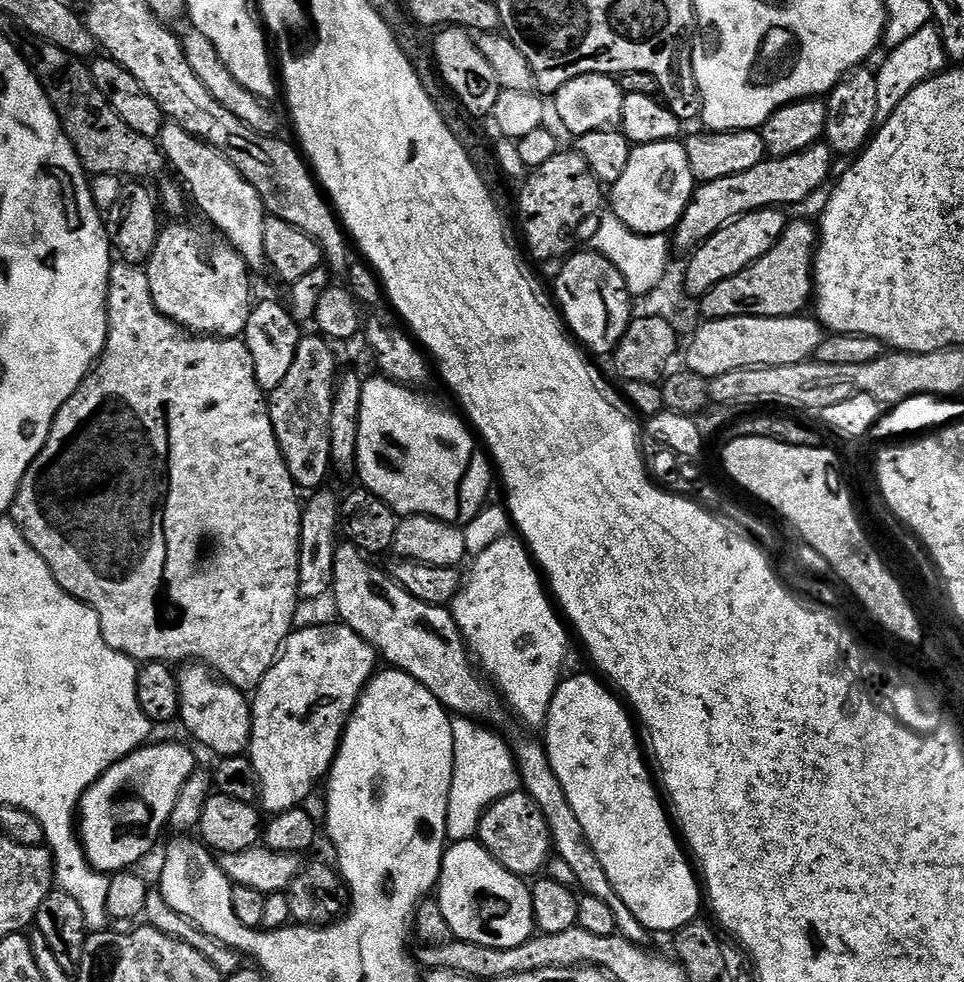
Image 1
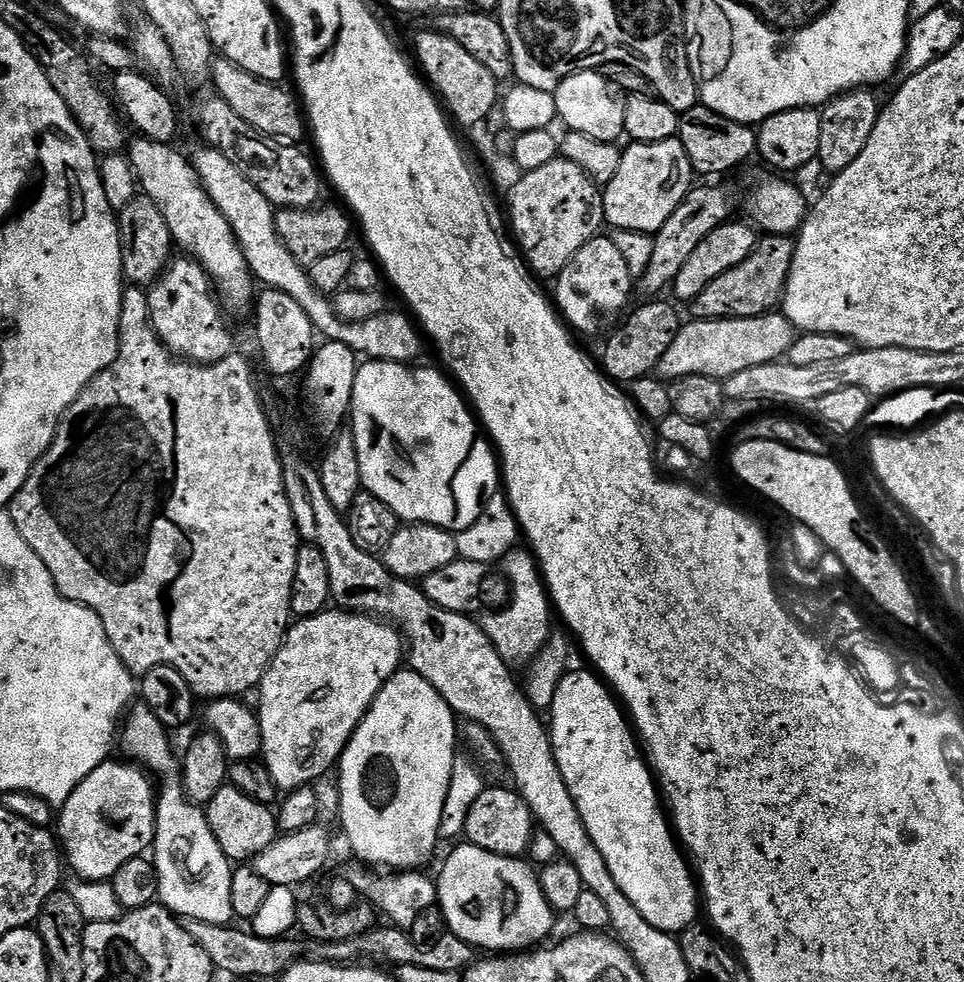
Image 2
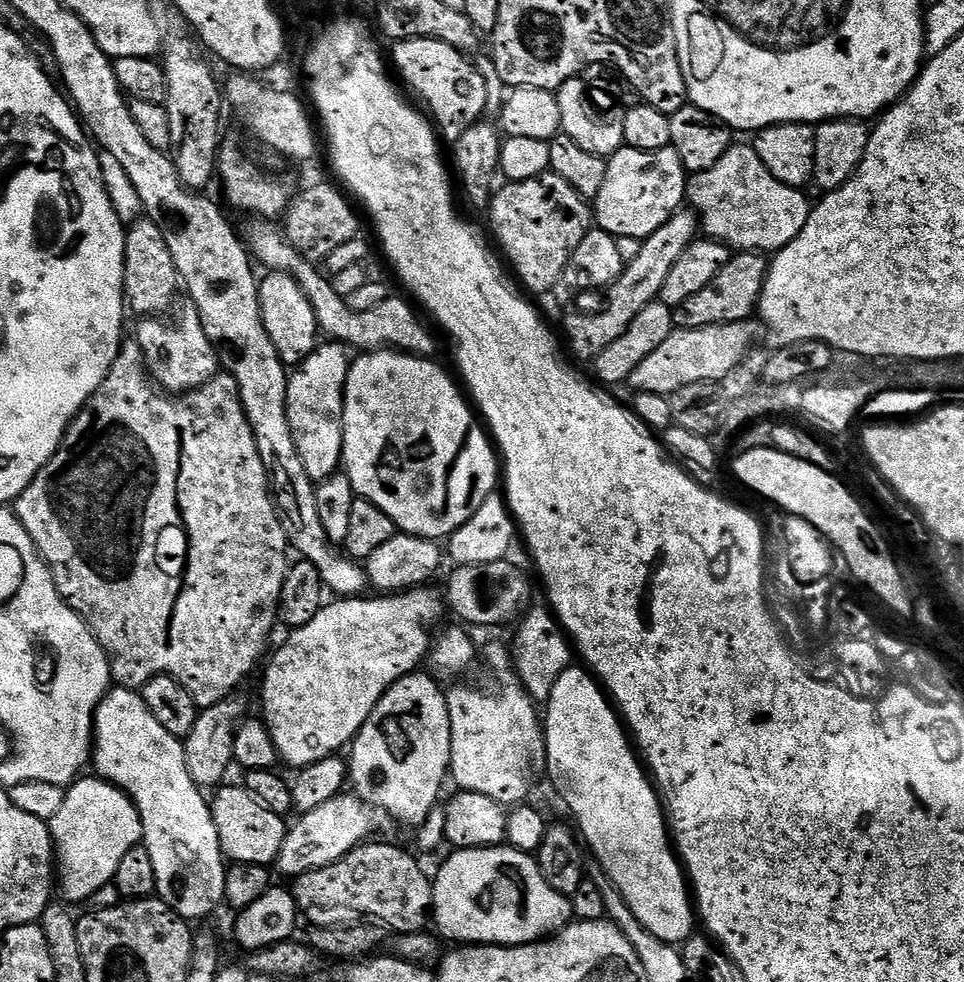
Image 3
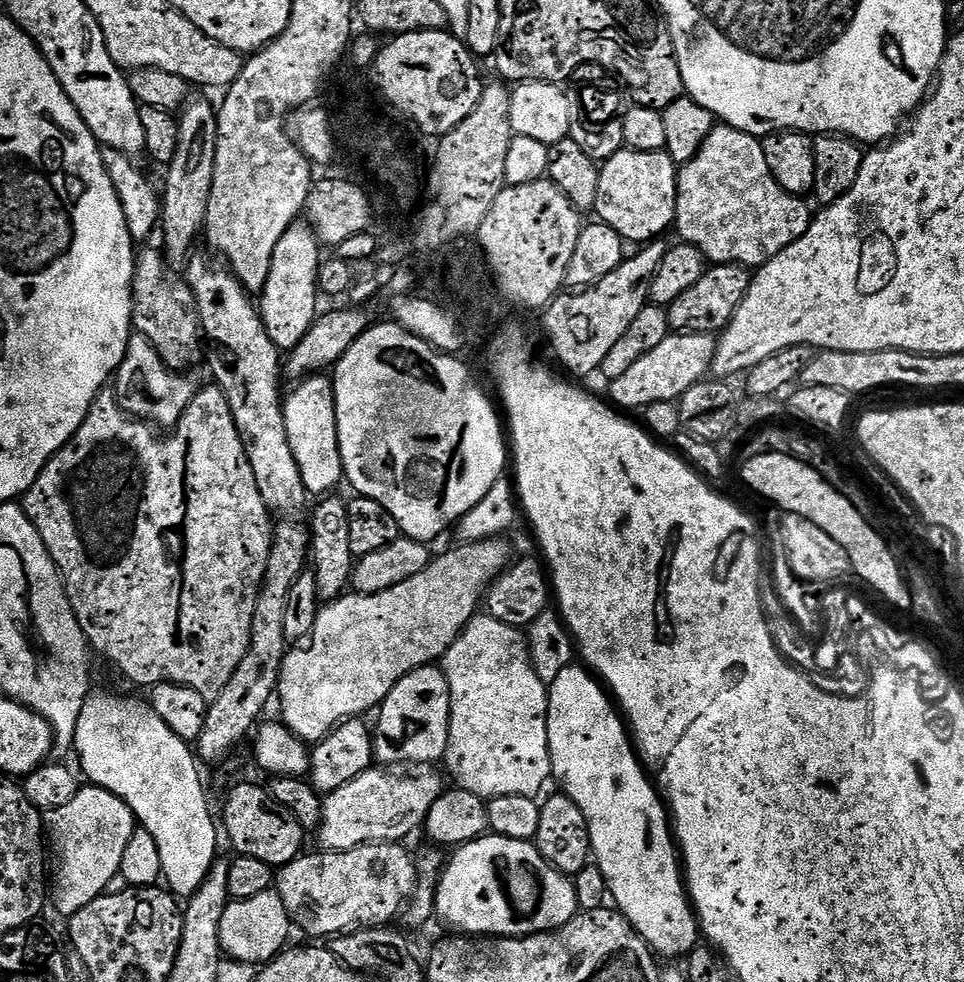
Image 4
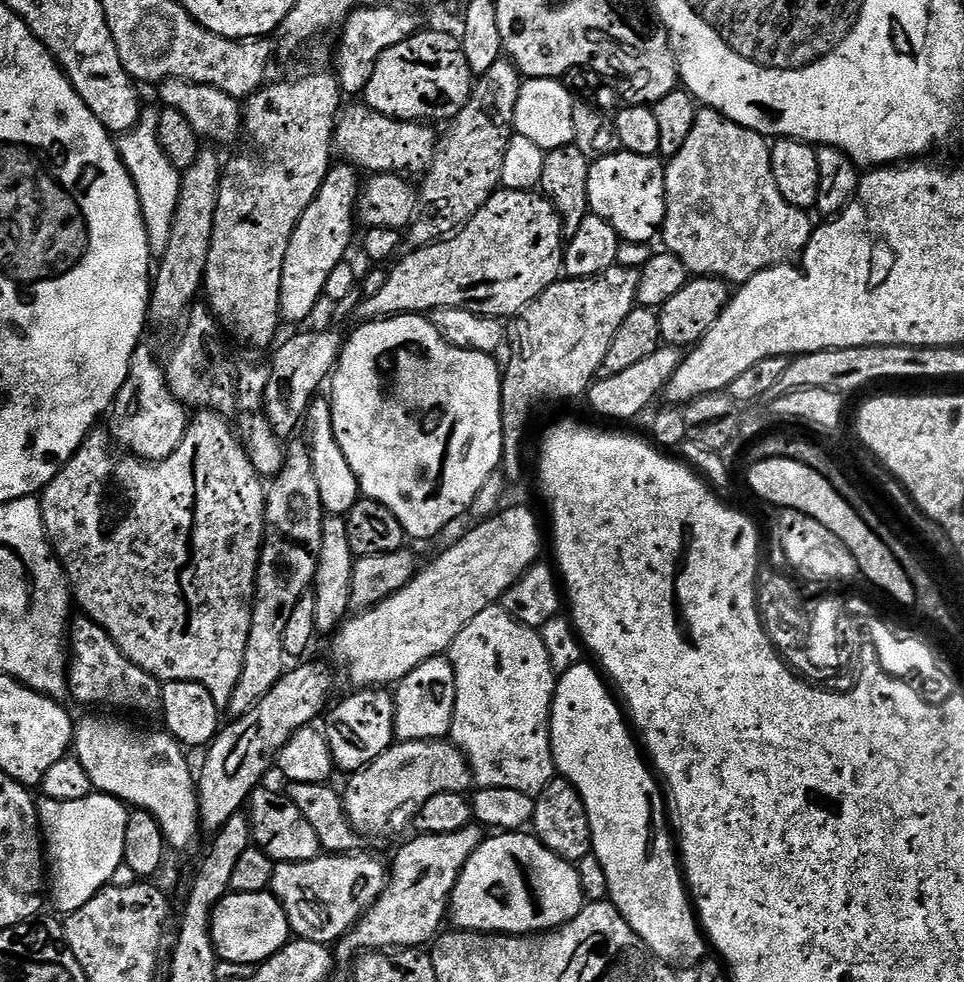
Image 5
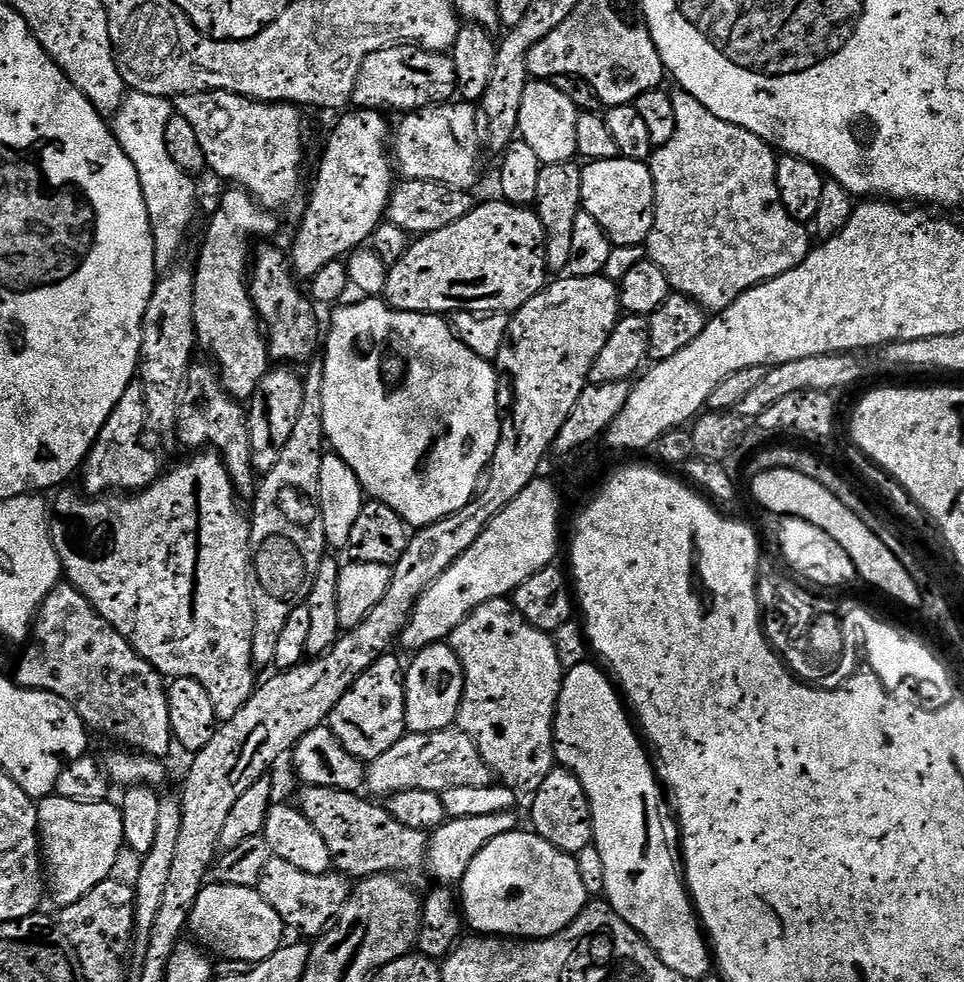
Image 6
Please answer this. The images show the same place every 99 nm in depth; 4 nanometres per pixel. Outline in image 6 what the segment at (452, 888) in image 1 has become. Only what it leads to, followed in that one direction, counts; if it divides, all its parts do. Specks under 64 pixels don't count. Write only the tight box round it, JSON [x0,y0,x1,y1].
[458,830,590,940]

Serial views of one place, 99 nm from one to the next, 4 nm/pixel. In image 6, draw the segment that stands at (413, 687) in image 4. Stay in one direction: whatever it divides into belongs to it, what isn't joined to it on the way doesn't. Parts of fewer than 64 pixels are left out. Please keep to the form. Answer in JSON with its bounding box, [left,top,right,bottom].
[406,642,464,732]

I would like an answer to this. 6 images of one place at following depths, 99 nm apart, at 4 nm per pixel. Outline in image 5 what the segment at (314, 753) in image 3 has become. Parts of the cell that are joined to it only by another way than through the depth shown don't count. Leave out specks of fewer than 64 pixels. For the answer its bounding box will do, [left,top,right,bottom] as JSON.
[332,508,540,689]

